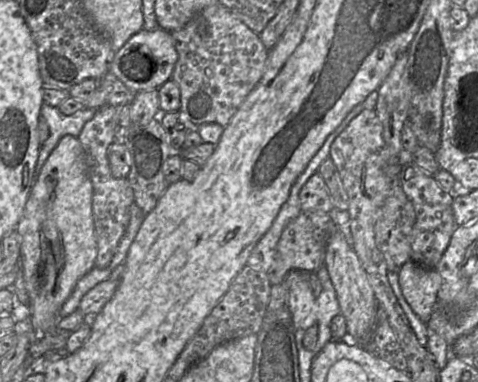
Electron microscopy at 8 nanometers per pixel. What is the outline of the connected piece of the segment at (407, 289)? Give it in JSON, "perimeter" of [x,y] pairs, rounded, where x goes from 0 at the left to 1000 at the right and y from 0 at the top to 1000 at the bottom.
{"perimeter":[[[862,681],[833,712],[841,770],[879,838],[893,848],[916,801],[916,762],[925,728],[910,702],[893,702]]]}

